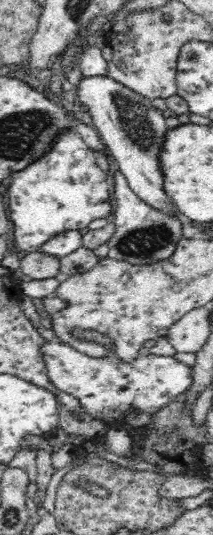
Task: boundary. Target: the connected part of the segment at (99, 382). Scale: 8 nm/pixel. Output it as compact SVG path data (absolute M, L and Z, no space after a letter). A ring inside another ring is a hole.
M24 295L20 307L33 326L48 338L41 347L41 356L45 360L49 380L58 390L77 398L91 419L121 419L118 426L121 427L125 425L124 415L130 407L145 411L152 417L152 413L167 407L171 400L183 395L193 385L192 367L173 356L149 354L139 356L135 361L122 361L111 351L105 357L89 357L69 345L59 343L44 332L40 325L41 317L37 314L31 297Z

